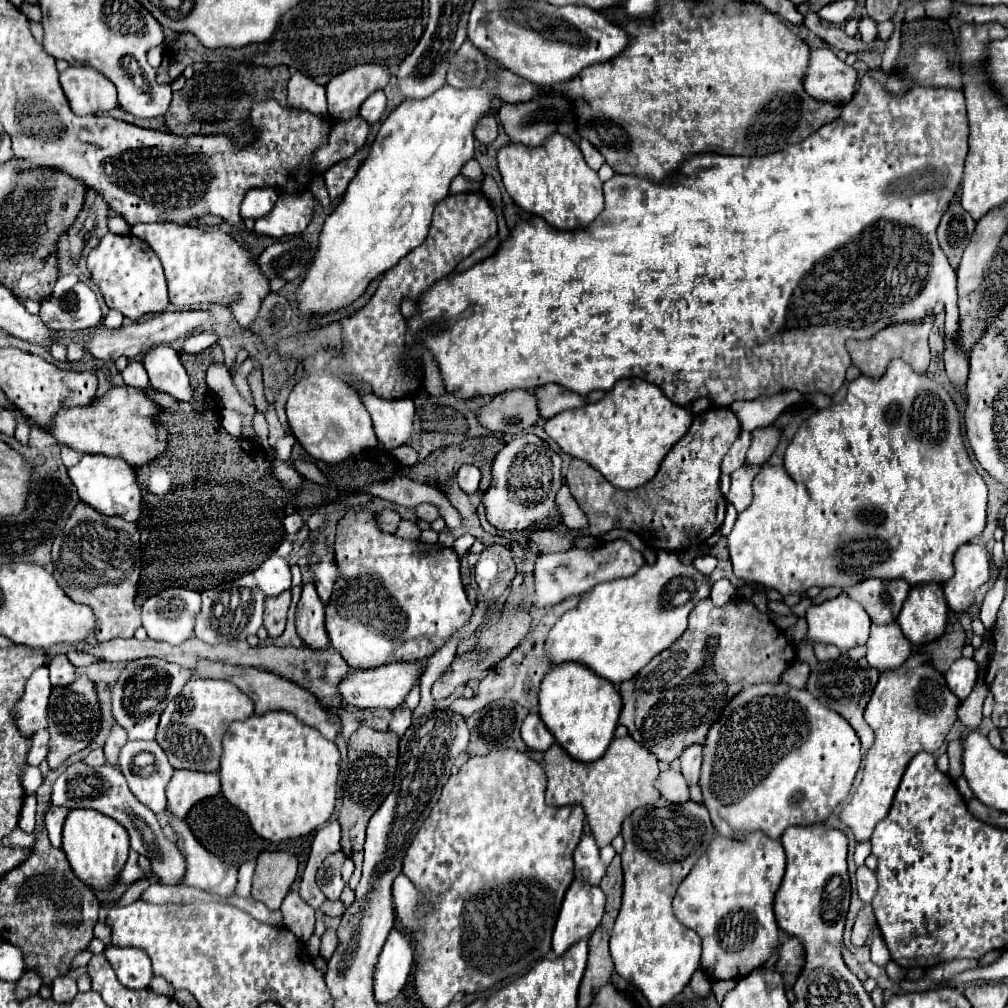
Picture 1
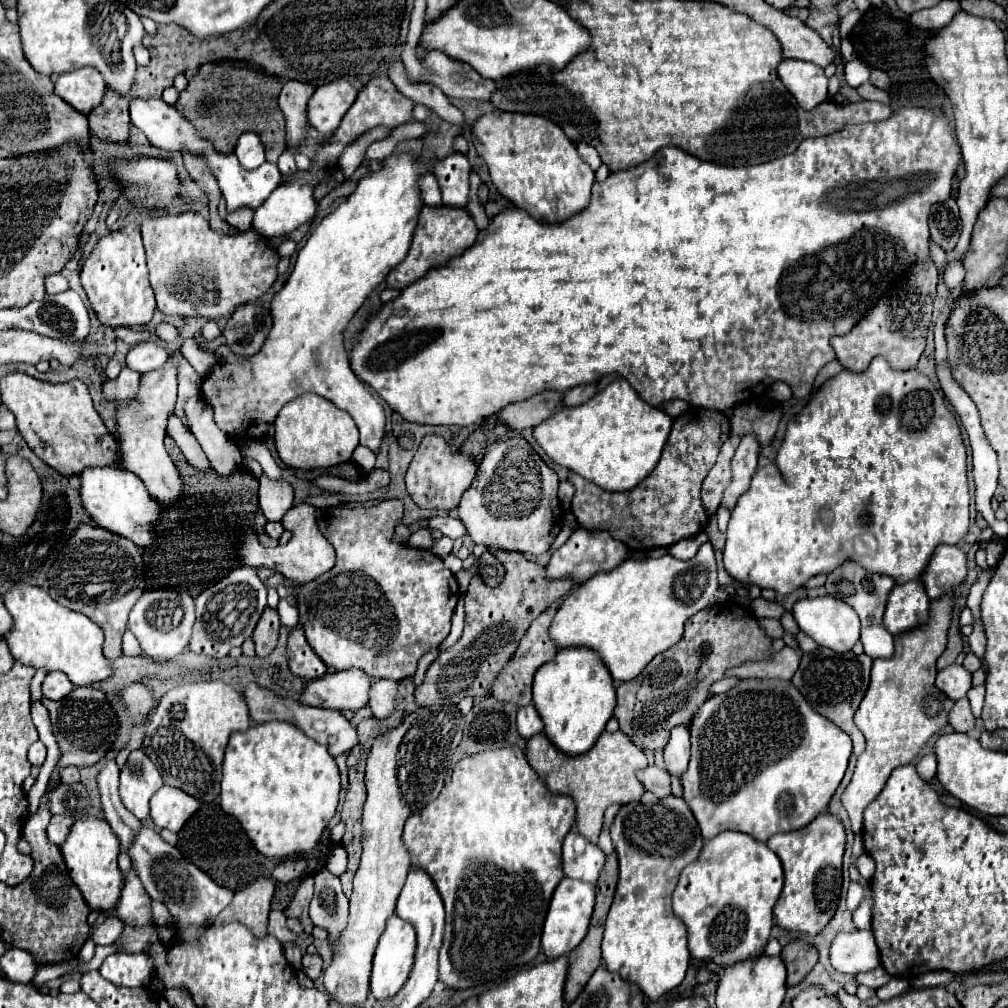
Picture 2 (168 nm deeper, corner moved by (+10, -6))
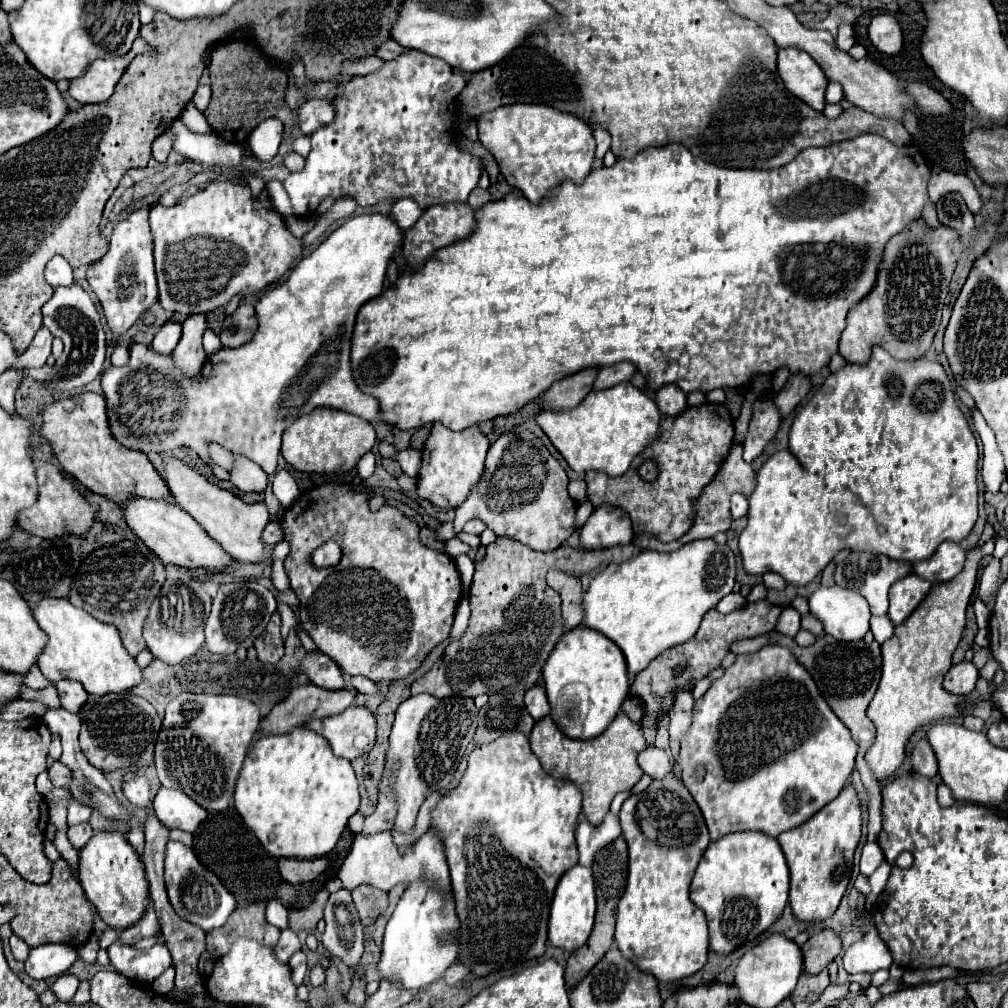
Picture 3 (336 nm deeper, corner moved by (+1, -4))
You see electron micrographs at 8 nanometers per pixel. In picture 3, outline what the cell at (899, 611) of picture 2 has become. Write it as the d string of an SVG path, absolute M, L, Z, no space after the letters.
M914 572L904 576L902 580L898 580L890 588L888 618L894 624L902 624L920 606L920 602L928 596L930 588L932 588L932 584L928 580L916 576Z

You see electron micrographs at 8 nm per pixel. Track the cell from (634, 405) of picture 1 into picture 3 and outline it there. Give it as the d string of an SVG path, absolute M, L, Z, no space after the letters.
M620 382L614 388L590 392L584 402L568 412L554 414L544 410L536 416L536 422L574 472L598 470L616 478L628 472L632 460L656 442L660 416L658 404L652 398L634 384Z

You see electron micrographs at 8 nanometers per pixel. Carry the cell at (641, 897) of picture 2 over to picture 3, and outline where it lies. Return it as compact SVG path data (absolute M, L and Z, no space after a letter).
M672 774L668 780L652 782L642 794L630 796L620 810L622 834L628 842L628 882L616 910L616 946L640 972L656 976L658 982L674 982L698 972L708 958L708 928L704 912L690 898L688 888L694 870L710 844L708 828L692 794Z

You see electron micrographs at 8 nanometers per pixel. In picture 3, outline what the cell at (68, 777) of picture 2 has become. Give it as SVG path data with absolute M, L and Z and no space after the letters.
M54 762L54 764L50 766L50 770L48 770L54 788L70 788L70 784L72 784L72 774L70 774L70 772L72 772L72 770L70 770L68 766L64 766L64 764L60 764L60 762Z

